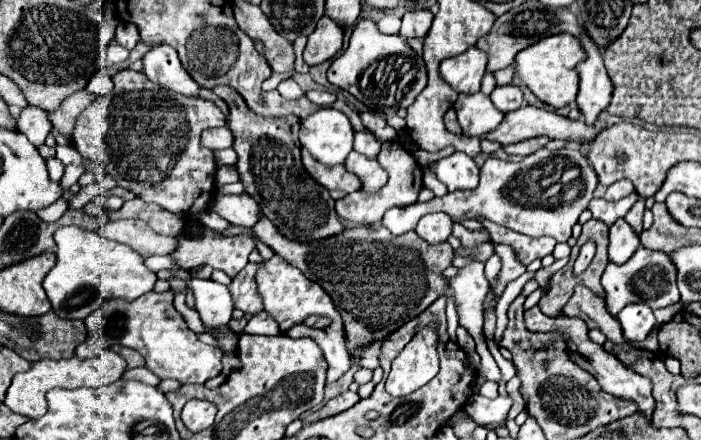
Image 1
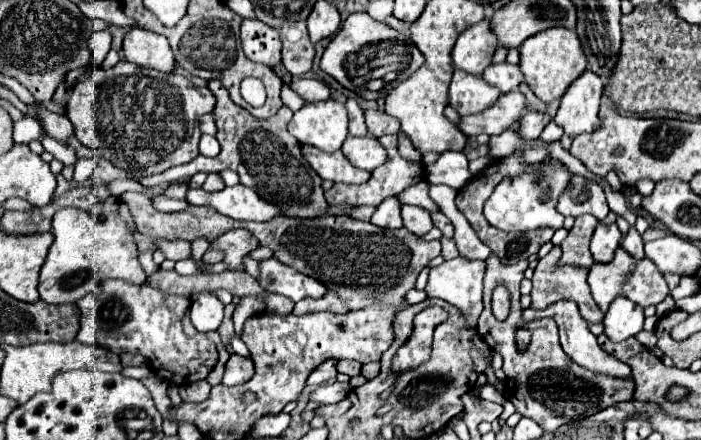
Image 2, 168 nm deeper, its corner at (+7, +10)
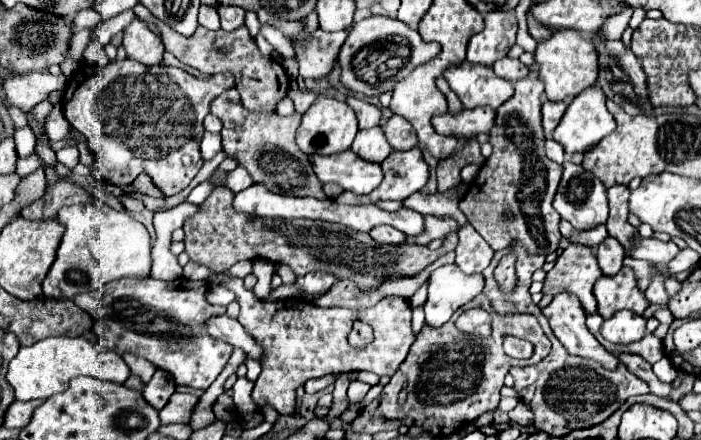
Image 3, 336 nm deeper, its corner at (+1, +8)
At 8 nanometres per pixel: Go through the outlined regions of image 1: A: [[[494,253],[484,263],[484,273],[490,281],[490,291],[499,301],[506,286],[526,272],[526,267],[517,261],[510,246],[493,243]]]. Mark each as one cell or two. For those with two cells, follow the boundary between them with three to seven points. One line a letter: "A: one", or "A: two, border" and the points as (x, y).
A: two, border (494, 253), (500, 258), (501, 265), (495, 278), (490, 281)

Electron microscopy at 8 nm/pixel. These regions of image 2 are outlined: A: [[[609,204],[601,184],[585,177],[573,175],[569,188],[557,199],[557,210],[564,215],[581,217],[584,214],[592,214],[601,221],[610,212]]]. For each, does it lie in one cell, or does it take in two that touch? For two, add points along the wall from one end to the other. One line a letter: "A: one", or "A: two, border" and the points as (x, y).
A: one

